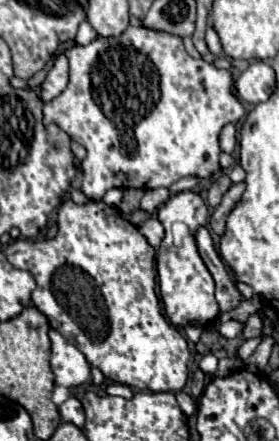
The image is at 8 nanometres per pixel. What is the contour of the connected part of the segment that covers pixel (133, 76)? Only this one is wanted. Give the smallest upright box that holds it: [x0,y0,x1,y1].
[43,26,245,200]

